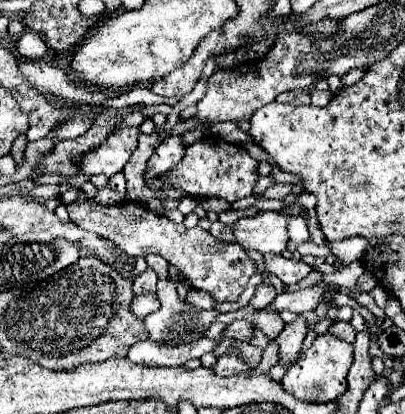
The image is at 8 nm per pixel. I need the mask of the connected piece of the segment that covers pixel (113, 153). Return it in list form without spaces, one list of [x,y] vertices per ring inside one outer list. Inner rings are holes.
[[[124,127],[114,131],[100,143],[98,149],[92,149],[90,153],[84,153],[78,159],[76,165],[80,173],[86,175],[102,173],[106,177],[112,177],[114,173],[122,171],[138,145],[138,135],[140,127]]]

